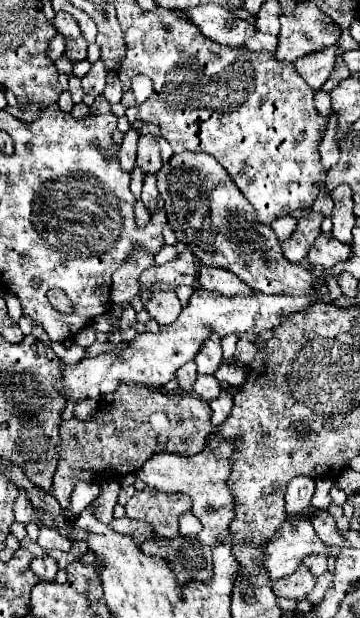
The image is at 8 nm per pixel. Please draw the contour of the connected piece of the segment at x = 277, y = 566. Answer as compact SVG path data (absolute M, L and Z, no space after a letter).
M288 519L280 531L266 543L262 551L262 565L268 571L270 581L278 581L296 571L298 563L312 553L326 553L336 557L338 547L326 547L314 533L308 519Z

